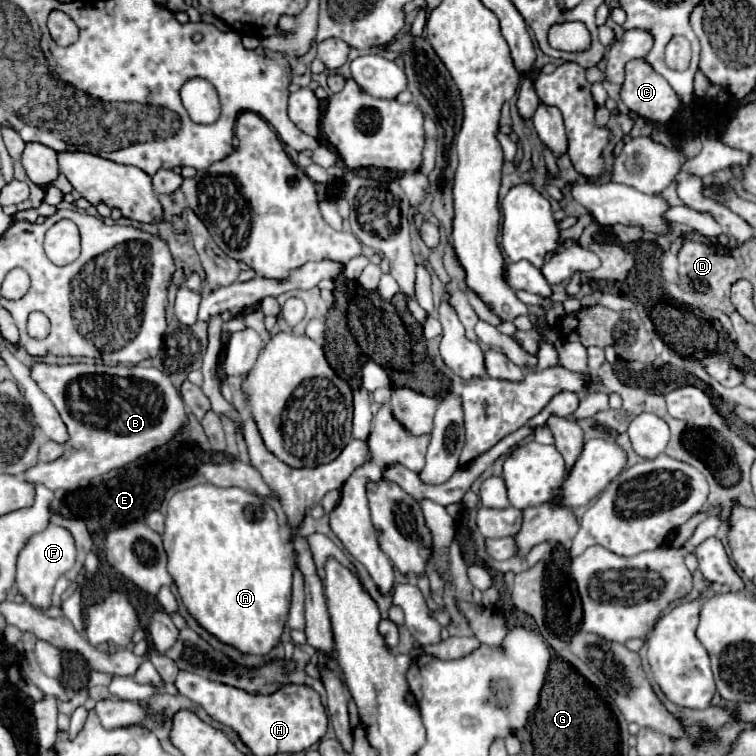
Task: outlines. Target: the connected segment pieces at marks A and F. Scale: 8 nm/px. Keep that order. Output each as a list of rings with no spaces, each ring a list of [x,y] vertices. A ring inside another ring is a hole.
[[[214,484],[180,490],[168,502],[162,538],[170,538],[168,572],[174,578],[182,604],[208,634],[242,654],[264,656],[280,644],[290,608],[294,560],[288,542],[282,538],[276,512],[266,500],[242,488],[220,488]]]
[[[48,524],[48,528],[36,536],[22,548],[18,556],[18,570],[16,570],[16,588],[18,592],[40,612],[46,612],[52,606],[52,588],[56,580],[66,574],[76,560],[76,548],[70,532],[62,526]]]

